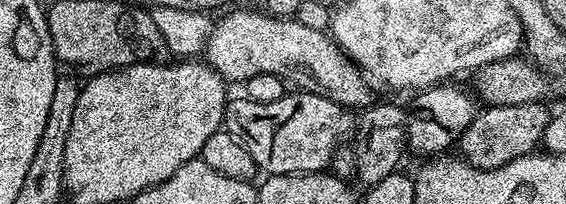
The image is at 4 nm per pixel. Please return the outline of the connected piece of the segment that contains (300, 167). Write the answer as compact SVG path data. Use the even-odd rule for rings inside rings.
M303 90L289 91L278 102L254 102L243 94L237 96L237 100L229 99L224 105L223 127L250 150L250 158L261 173L277 176L325 171L336 144L353 135L353 113L325 96Z

